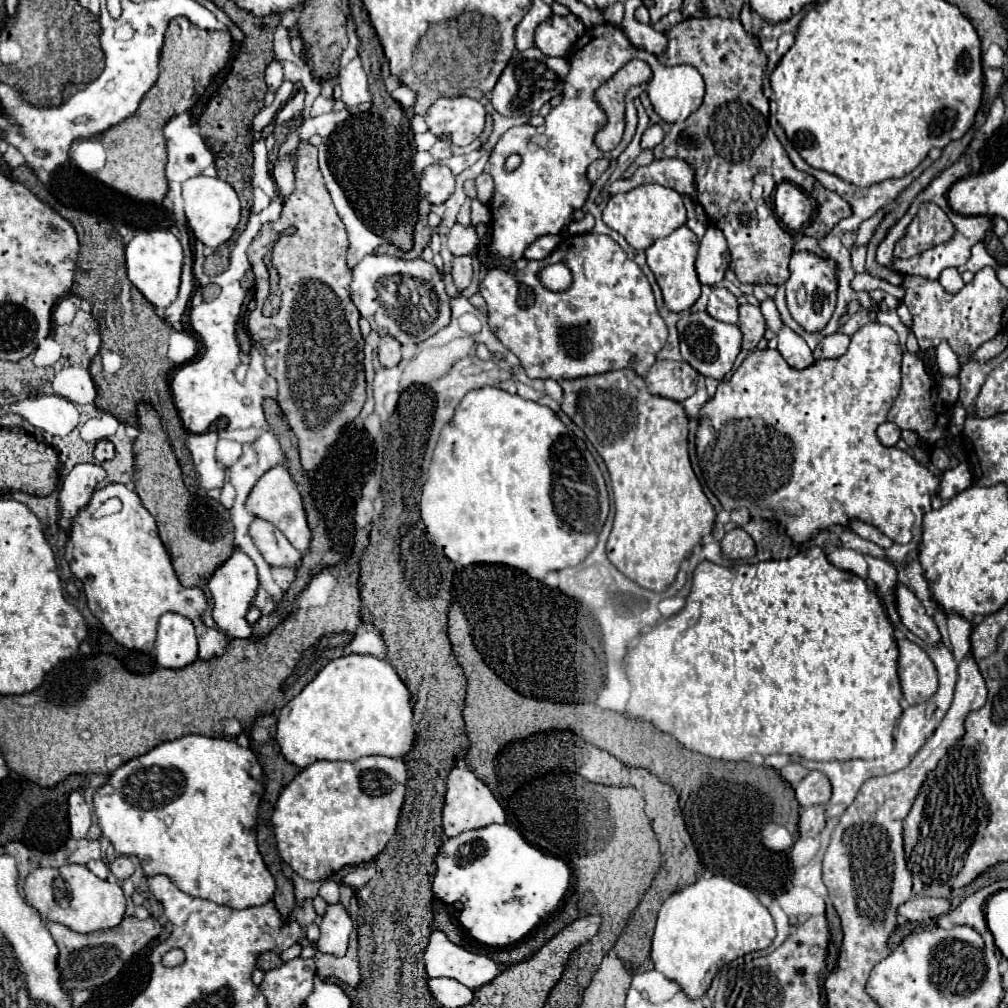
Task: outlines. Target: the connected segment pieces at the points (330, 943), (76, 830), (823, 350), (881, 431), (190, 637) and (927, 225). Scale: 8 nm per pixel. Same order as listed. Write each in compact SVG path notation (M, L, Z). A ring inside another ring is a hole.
M328 905L322 925L320 925L320 939L316 943L316 949L320 953L332 953L332 955L344 955L348 947L348 935L352 931L352 921L342 905Z
M74 791L68 799L68 819L70 819L70 833L74 839L84 839L88 835L92 815L82 797L82 793Z
M834 333L834 335L828 335L824 341L822 341L822 347L818 345L816 351L814 351L814 359L820 361L820 359L840 359L848 349L848 337L842 335L842 333Z
M882 423L878 427L878 441L884 447L894 447L900 441L900 427L896 423Z
M164 613L158 619L153 658L160 667L182 669L198 659L194 625L178 615Z
M922 203L916 217L912 219L912 223L908 225L904 237L896 243L896 257L910 257L916 255L932 245L942 244L952 237L954 229L952 223L948 221L948 215L932 203ZM910 235L912 235L912 247L910 243Z

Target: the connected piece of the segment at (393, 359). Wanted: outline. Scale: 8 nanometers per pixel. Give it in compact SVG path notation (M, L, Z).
M388 335L382 337L380 345L378 345L378 359L380 359L382 367L396 367L402 361L400 343Z

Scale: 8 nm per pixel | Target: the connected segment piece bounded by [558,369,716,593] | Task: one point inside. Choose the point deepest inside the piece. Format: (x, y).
(662, 513)

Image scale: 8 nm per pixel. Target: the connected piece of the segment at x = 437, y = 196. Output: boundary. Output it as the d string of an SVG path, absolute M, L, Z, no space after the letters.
M434 163L424 169L420 179L420 195L430 203L444 203L454 191L454 175L450 167Z

